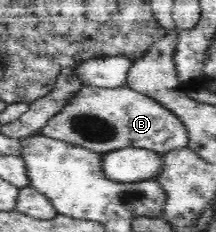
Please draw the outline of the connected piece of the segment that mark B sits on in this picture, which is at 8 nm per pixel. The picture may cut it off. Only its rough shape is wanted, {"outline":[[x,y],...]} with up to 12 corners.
{"outline":[[124,85],[82,86],[41,134],[107,154],[186,148],[182,118]]}

